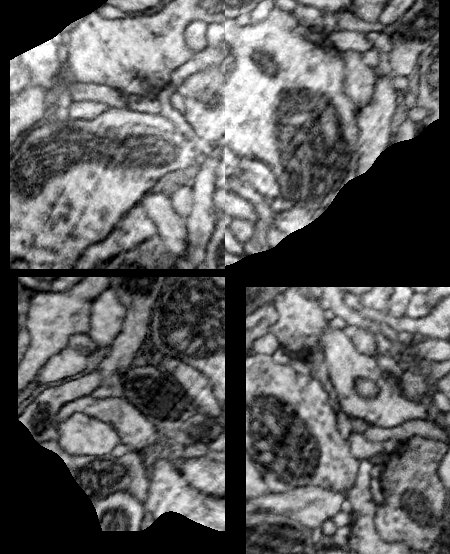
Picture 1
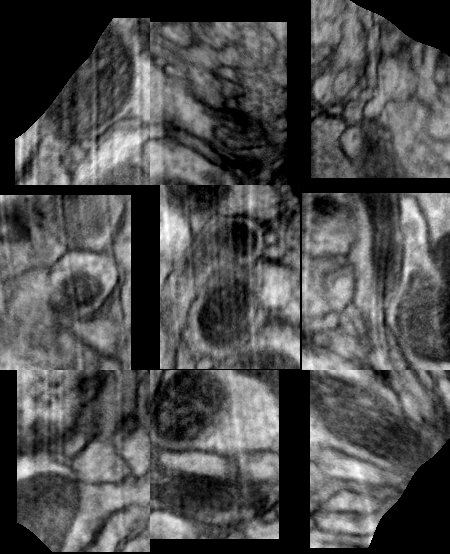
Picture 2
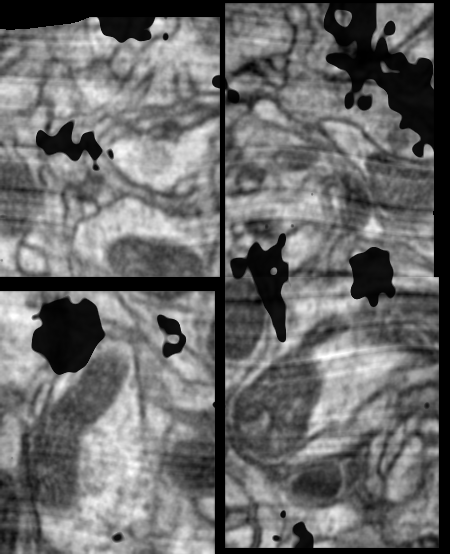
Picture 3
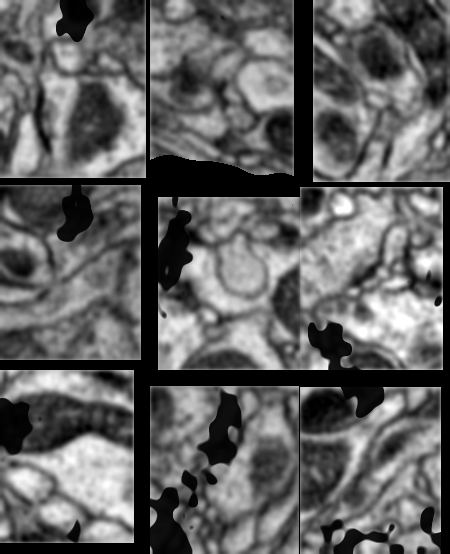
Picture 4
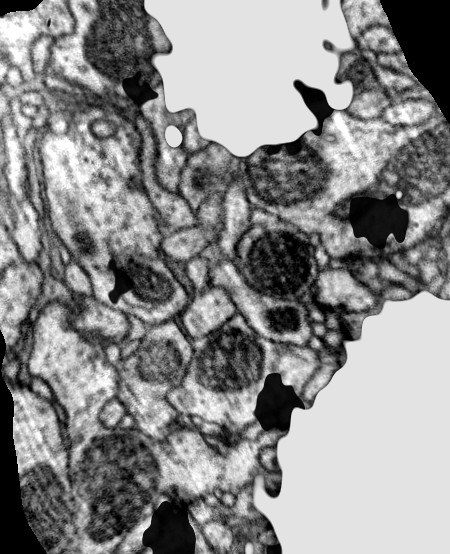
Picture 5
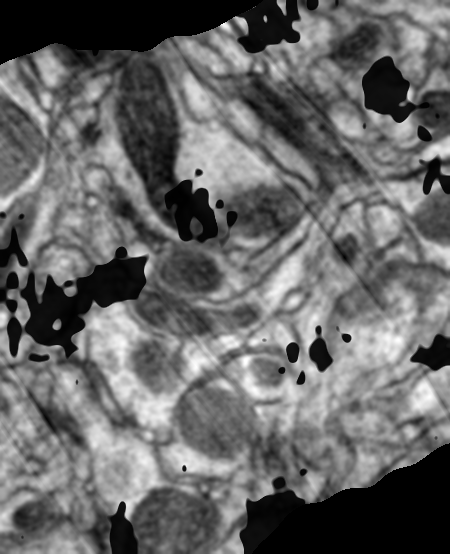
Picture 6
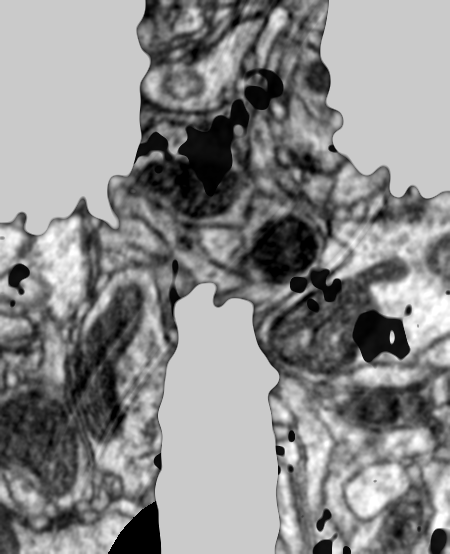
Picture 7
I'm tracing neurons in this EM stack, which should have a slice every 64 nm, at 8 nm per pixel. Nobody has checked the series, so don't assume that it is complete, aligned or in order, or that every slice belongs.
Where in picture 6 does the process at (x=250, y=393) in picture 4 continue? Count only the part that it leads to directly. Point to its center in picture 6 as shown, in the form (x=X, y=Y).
(x=394, y=390)

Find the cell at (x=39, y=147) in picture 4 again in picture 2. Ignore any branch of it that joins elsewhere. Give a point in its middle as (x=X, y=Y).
(x=117, y=526)

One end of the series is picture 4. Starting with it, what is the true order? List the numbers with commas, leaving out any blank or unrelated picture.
4, 6, 2, 5, 1, 3, 7

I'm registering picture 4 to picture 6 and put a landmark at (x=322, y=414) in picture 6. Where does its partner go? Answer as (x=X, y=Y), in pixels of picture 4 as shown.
(x=85, y=301)

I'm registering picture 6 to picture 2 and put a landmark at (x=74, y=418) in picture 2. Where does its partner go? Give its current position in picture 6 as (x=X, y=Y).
(x=381, y=277)

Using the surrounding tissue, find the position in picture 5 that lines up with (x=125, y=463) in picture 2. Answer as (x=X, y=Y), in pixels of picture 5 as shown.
(x=188, y=118)

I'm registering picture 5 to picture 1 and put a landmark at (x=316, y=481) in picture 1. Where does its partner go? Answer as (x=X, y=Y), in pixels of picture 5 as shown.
(x=271, y=346)

